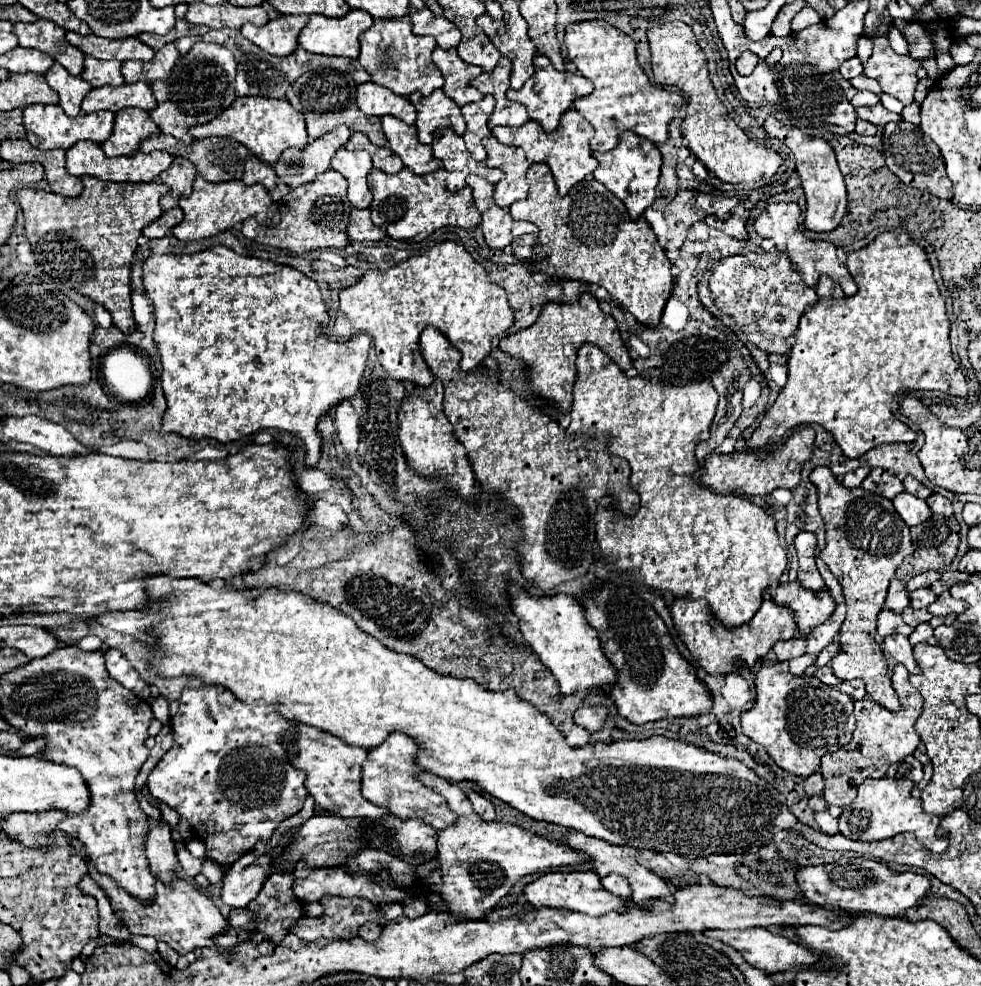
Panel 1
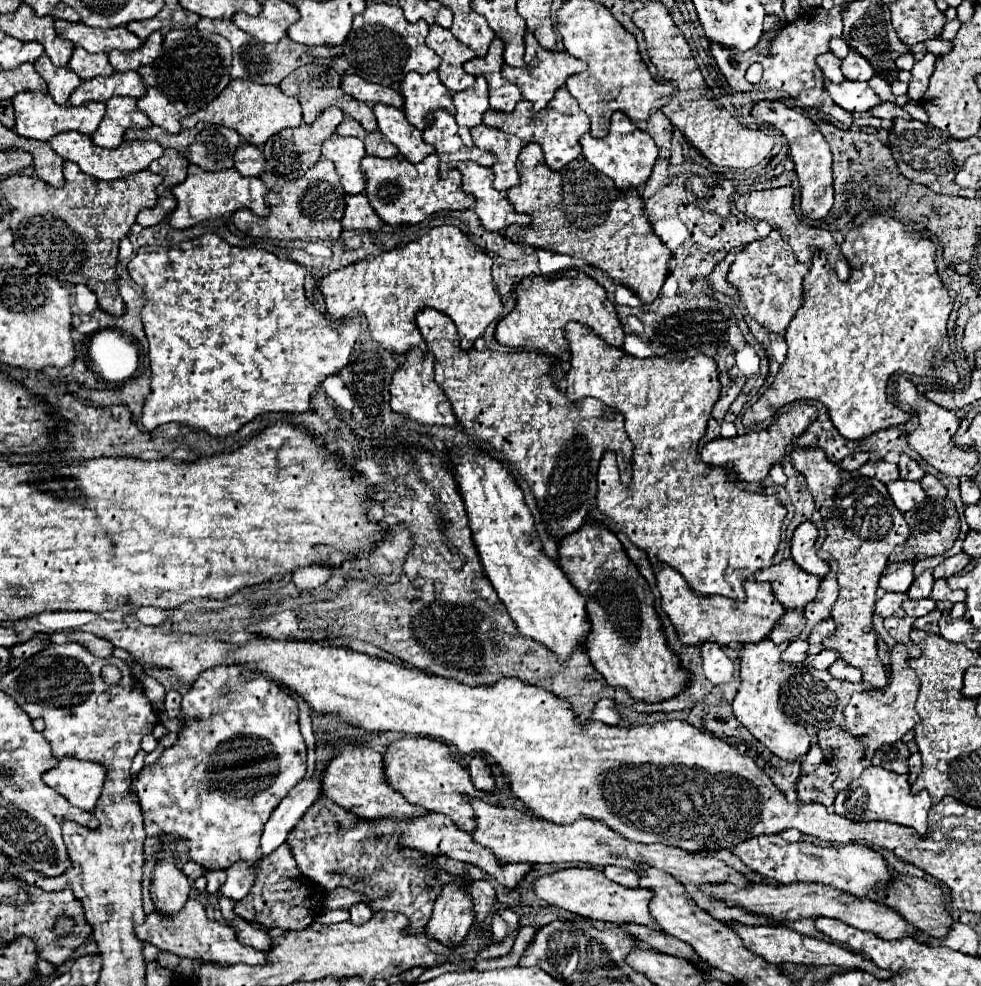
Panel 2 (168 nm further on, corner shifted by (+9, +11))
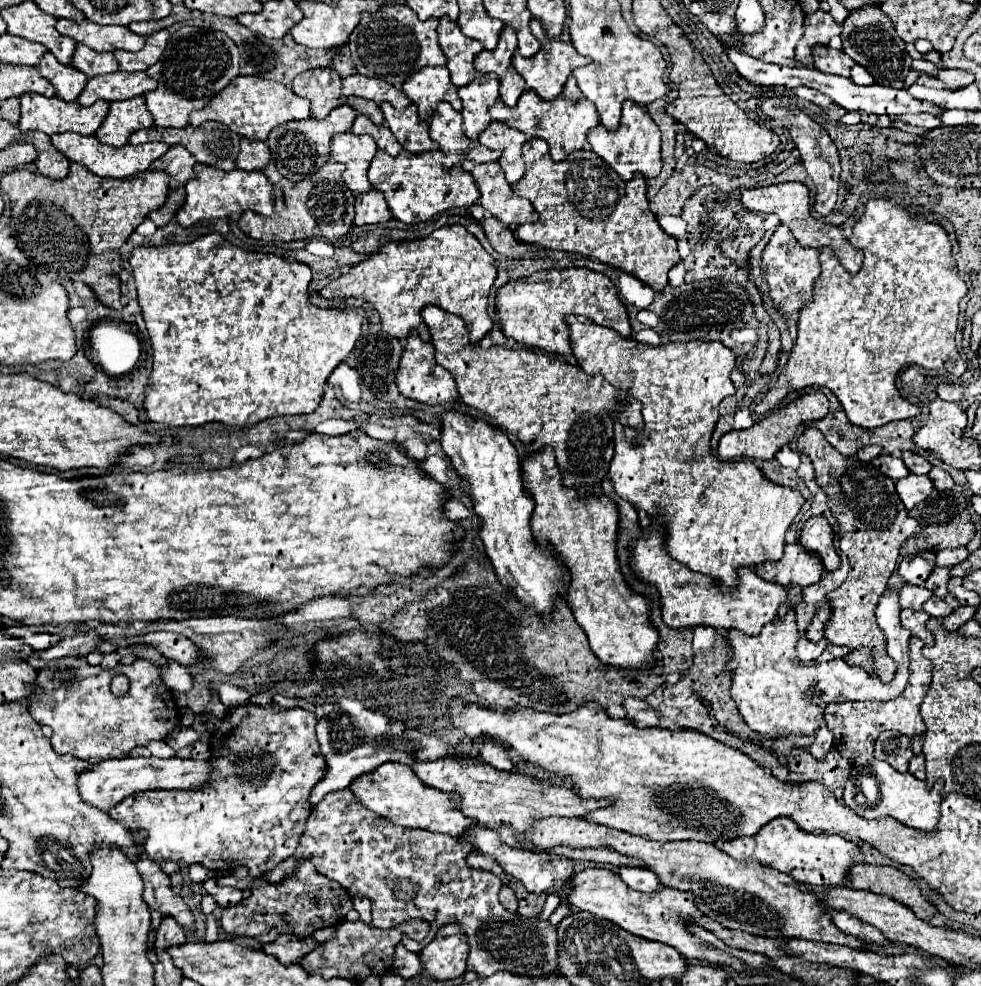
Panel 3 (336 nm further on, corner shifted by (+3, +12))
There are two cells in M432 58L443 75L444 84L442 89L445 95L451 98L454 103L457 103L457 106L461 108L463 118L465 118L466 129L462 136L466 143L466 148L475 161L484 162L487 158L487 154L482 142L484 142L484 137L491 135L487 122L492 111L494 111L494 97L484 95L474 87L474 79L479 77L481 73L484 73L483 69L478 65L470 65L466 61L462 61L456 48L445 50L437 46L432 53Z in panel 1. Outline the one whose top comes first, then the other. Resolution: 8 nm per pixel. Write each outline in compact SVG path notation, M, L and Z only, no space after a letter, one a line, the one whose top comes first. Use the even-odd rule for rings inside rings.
M436 47L432 53L433 61L443 75L443 91L458 107L466 103L481 101L484 94L474 87L474 79L479 77L483 69L478 65L470 65L462 61L457 49L445 50Z
M484 95L481 101L466 103L461 107L461 114L466 122L462 136L471 157L478 162L484 162L487 158L482 142L484 137L491 135L487 122L492 111L494 111L494 97L491 95Z

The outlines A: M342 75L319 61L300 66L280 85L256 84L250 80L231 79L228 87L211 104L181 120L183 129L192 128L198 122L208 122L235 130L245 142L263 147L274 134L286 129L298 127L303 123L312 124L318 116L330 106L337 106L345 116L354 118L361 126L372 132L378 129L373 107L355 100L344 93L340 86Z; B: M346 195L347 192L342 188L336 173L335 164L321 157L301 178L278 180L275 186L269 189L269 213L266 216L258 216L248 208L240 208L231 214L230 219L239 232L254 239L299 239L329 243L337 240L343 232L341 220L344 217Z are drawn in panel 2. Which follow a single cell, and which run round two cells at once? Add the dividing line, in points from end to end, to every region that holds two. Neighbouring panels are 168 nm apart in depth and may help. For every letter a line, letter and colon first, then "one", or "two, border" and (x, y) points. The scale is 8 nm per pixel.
A: two, border (279, 85), (287, 95), (292, 96), (300, 104), (303, 122)
B: one

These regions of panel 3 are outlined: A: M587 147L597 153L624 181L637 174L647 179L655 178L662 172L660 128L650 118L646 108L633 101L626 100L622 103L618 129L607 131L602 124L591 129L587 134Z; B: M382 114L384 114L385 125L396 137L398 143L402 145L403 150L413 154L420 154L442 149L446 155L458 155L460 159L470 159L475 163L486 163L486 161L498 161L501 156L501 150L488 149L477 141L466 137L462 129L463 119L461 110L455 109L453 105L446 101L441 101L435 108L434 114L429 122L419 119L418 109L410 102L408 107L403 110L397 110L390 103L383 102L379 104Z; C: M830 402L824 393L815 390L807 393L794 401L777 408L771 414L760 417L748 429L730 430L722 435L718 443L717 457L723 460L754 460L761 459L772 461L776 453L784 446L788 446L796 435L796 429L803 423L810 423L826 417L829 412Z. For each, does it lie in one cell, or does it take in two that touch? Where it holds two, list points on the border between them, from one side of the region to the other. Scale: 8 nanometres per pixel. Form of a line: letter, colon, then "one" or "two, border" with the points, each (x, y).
A: one
B: two, border (428, 123), (429, 137), (440, 148)
C: one

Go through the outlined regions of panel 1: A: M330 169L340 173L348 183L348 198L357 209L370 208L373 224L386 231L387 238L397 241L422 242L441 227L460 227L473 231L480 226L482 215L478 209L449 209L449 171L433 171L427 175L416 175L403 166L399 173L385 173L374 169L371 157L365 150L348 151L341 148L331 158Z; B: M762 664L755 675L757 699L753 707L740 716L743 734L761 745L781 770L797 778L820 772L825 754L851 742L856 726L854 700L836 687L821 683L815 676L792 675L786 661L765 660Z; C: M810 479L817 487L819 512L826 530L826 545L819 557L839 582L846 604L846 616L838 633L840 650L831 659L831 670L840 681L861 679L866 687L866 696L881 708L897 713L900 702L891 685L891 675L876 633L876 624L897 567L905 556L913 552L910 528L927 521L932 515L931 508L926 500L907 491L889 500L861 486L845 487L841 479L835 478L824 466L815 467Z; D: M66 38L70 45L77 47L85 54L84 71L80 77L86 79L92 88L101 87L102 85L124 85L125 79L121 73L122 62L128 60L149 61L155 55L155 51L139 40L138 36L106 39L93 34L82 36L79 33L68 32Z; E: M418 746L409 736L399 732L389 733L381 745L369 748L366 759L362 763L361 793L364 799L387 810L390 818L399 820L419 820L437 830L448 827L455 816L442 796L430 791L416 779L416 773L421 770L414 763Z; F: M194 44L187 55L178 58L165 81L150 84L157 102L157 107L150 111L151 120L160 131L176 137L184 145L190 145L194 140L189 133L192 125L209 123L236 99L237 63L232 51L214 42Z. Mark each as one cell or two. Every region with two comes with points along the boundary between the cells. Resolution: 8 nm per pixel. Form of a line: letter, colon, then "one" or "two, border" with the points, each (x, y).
A: two, border (373, 169), (366, 177), (366, 183), (371, 193), (370, 207)
B: one
C: two, border (892, 500), (894, 510), (910, 527)
D: two, border (85, 56), (89, 54), (97, 58), (116, 59), (121, 62)
E: one
F: one

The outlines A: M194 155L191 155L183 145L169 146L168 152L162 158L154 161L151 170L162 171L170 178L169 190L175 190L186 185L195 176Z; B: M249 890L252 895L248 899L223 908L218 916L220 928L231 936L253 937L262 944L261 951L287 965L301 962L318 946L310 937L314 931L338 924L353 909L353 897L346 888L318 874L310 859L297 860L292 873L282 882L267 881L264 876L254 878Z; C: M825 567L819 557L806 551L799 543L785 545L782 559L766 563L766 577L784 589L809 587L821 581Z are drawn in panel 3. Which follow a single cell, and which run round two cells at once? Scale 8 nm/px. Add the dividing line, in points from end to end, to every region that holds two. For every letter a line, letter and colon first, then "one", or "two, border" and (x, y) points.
A: one
B: two, border (309, 936), (298, 937), (291, 933), (281, 933), (272, 941), (262, 944)
C: one

